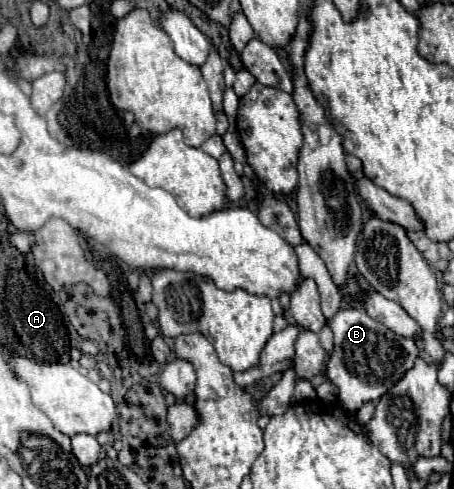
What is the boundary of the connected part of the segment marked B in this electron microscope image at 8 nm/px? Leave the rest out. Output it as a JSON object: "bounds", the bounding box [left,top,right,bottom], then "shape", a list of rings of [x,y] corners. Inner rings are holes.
{"bounds":[325,307,419,411],"shape":[[[353,307],[353,309],[343,309],[339,311],[333,319],[331,319],[331,329],[333,329],[333,351],[329,353],[329,361],[327,361],[327,369],[325,369],[325,377],[337,387],[339,391],[339,405],[345,407],[347,411],[359,411],[365,403],[377,403],[395,383],[399,383],[405,373],[415,365],[415,359],[419,355],[419,349],[415,345],[413,339],[409,337],[401,337],[397,333],[393,333],[389,327],[385,327],[383,323],[371,319],[363,307]]]}

